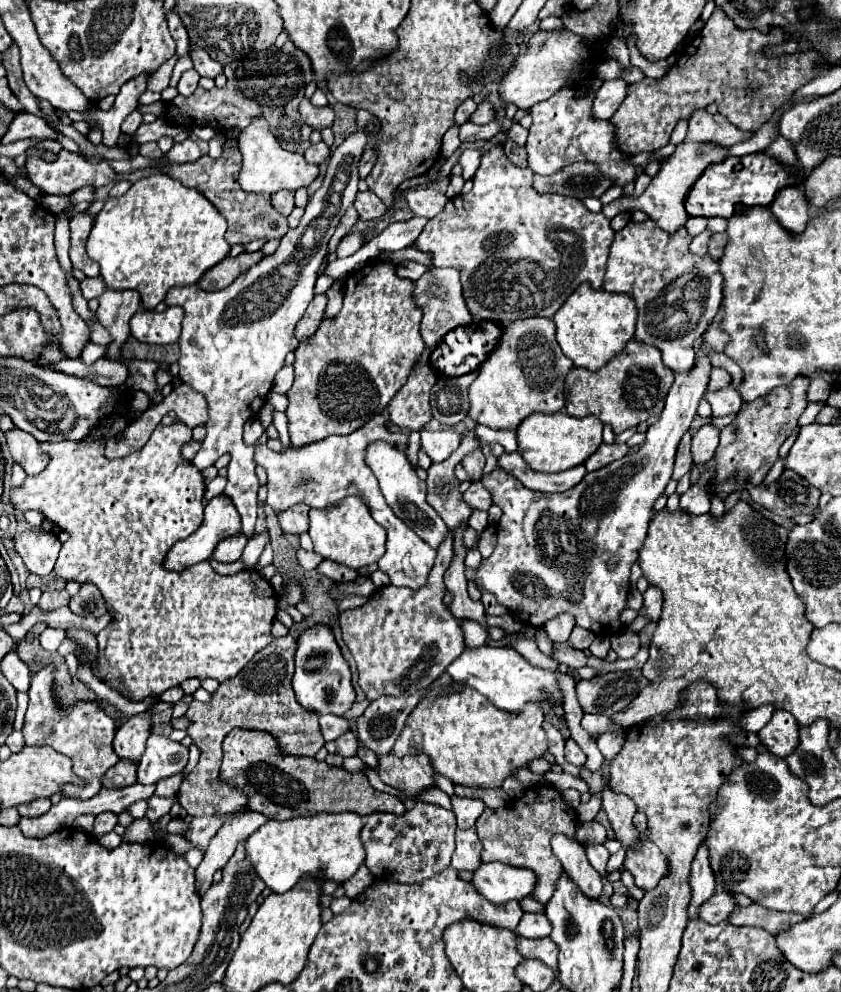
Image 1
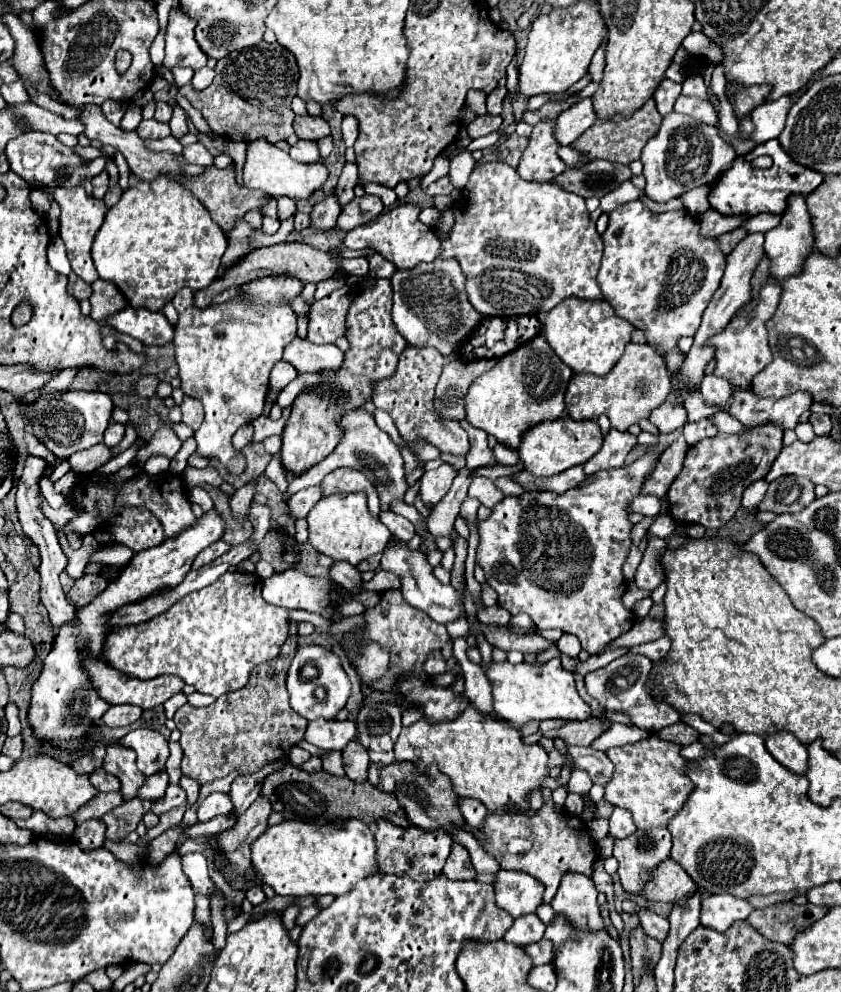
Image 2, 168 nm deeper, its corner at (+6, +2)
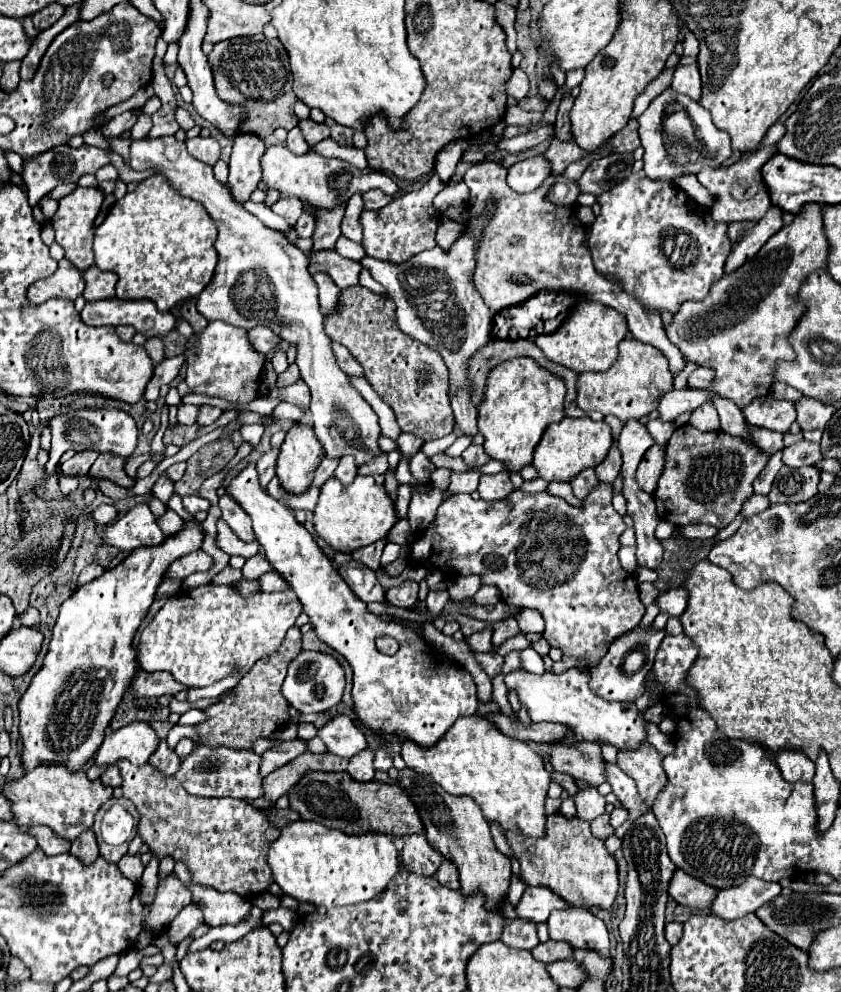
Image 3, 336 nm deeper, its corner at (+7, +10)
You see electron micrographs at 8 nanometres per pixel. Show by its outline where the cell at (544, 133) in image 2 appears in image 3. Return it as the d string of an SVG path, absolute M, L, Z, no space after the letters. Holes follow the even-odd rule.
M543 155L515 163L507 173L507 185L515 193L531 193L543 185L549 175L549 161Z

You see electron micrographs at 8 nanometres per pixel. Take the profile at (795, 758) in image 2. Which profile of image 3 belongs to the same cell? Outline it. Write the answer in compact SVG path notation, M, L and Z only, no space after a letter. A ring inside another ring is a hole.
M797 751L777 753L775 763L777 763L781 775L785 777L785 781L789 781L789 783L797 783L797 781L811 783L811 779L813 779L815 765L813 765L813 761L803 757L803 753L797 753Z

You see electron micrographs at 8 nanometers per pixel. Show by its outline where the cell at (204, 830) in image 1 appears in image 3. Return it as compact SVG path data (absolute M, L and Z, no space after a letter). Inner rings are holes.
M293 739L293 741L283 741L277 747L269 749L263 755L263 763L261 763L261 775L269 775L271 771L287 765L289 761L293 761L297 755L307 751L307 743L303 739Z

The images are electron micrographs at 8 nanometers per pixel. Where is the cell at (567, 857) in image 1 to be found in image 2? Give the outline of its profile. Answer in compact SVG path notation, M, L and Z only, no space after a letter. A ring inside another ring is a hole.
M564 873L558 893L552 899L552 907L556 913L564 913L574 927L598 931L604 921L600 917L596 895L598 891L590 877L582 873Z

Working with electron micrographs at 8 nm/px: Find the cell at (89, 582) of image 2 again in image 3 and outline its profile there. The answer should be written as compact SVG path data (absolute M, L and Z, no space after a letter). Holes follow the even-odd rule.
M91 563L91 565L87 565L81 573L79 573L79 579L77 579L77 585L85 585L85 583L89 583L89 581L93 581L93 579L97 579L101 573L103 573L105 569L99 565L99 563Z

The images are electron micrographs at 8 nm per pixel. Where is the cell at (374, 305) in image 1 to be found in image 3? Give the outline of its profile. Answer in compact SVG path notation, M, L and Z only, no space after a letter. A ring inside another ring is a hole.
M295 423L281 445L275 467L281 487L291 495L303 495L311 487L313 471L323 457L325 451L313 433L313 427Z

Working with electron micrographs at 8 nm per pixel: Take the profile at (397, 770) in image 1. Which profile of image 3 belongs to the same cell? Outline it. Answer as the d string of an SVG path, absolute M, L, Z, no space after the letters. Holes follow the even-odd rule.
M389 769L389 777L397 781L415 801L419 815L425 823L427 841L433 843L433 849L437 849L445 859L457 865L461 893L465 895L485 893L485 901L489 901L489 909L501 909L509 891L511 861L497 851L491 839L489 823L485 821L479 805L471 797L455 797L445 793L437 783L431 781L431 777L417 775L415 771L409 769L403 771Z

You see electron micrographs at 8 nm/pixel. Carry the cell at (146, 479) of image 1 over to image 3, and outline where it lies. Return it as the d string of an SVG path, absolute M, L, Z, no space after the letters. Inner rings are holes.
M201 585L179 597L171 597L145 627L139 643L139 667L147 673L167 671L175 681L189 687L213 685L237 669L247 673L257 659L275 653L287 629L295 625L295 619L301 615L301 611L303 605L291 589L281 593L257 593L253 597L241 597L231 585Z

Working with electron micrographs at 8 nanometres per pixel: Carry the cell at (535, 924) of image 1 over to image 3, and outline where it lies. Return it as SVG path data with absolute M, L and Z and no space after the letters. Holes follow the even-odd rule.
M517 919L517 921L507 923L503 929L503 935L501 935L501 941L509 947L531 951L539 943L535 923L527 921L527 919Z

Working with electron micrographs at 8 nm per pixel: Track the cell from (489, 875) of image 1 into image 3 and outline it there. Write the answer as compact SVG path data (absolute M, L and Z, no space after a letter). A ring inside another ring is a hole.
M527 887L515 911L519 913L519 917L529 917L535 923L545 923L553 909L565 909L565 907L569 907L569 903L557 897L551 889Z

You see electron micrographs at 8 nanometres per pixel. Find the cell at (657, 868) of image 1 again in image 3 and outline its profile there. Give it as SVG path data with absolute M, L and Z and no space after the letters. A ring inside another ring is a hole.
M675 871L671 883L669 883L669 895L689 909L709 911L709 905L713 905L713 897L717 897L717 889L711 885L705 885L699 879L689 877L685 871Z

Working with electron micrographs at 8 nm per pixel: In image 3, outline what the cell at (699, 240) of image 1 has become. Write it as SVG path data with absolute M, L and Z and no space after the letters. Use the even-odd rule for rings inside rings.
M777 143L757 149L753 155L749 155L747 159L739 159L731 167L701 169L701 173L697 173L699 183L707 187L709 193L713 193L715 197L715 203L711 207L711 215L715 221L721 223L759 221L765 215L765 211L771 207L771 201L769 201L769 191L765 189L765 181L761 181L761 165L765 165L765 161L773 157L773 153L779 153Z

